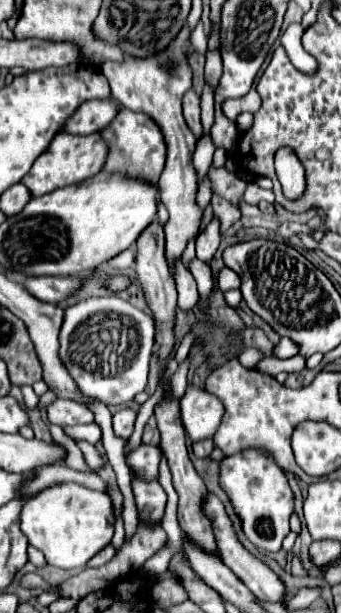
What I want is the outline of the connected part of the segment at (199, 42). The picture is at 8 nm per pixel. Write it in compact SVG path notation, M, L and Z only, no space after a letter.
M202 20L196 24L194 32L192 32L192 48L200 54L206 52L206 42L208 42L208 36L204 34L204 28L202 28Z

